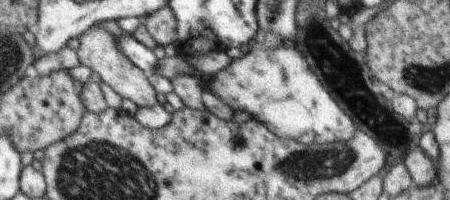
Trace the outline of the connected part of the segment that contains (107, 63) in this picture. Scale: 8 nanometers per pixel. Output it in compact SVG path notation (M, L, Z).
M96 24L87 32L79 36L80 46L76 51L80 65L87 66L92 72L95 71L102 81L107 83L115 93L119 93L122 99L130 99L137 104L138 108L151 107L158 103L156 91L148 80L148 76L139 69L131 60L123 55L116 43L115 36L106 32Z

